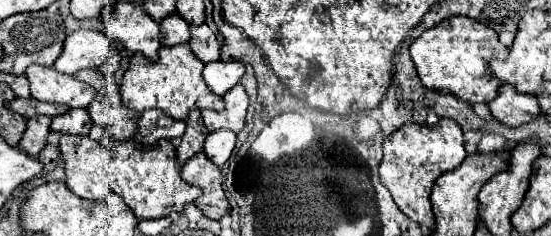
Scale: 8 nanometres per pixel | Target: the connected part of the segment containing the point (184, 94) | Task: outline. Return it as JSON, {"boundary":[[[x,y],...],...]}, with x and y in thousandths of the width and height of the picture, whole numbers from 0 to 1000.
{"boundary":[[[325,186],[325,195],[296,195],[289,212],[289,254],[285,263],[267,263],[256,229],[245,229],[234,254],[234,297],[227,305],[220,339],[220,415],[223,449],[245,475],[263,475],[274,458],[285,458],[310,492],[314,508],[336,508],[343,466],[405,466],[405,415],[387,398],[368,322],[368,263],[347,220],[343,186]]]}

